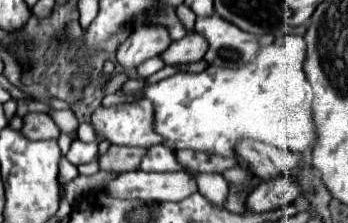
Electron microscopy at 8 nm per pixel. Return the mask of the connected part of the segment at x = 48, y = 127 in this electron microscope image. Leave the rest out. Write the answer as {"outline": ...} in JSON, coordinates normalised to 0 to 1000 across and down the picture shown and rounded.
{"outline":[[[80,507],[63,525],[63,596],[69,614],[109,632],[109,623],[167,623],[172,578],[132,507]]]}

